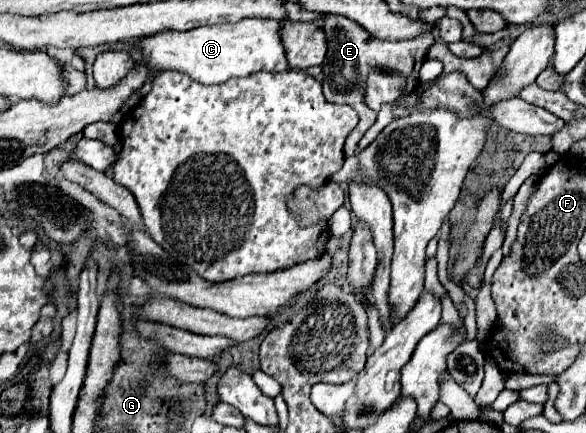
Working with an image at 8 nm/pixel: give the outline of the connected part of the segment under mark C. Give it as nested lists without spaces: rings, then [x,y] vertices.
[[[246,18],[236,24],[214,24],[214,26],[200,26],[188,32],[164,32],[160,36],[146,36],[146,40],[136,40],[132,48],[144,56],[150,70],[178,70],[200,84],[222,84],[230,80],[232,76],[248,76],[248,74],[260,72],[262,68],[266,72],[288,70],[288,62],[286,62],[284,48],[280,42],[280,28],[282,24],[274,20]]]

